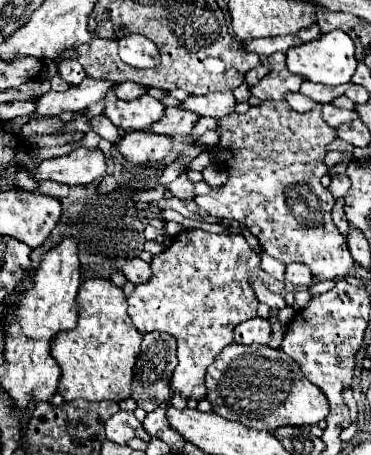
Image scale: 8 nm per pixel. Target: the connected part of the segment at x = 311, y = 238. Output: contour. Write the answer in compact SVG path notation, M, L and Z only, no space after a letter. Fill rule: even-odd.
M263 101L261 105L251 107L243 115L231 113L223 117L217 131L221 133L219 145L233 149L233 157L220 164L220 167L229 173L229 179L217 191L195 197L195 203L213 217L225 217L245 223L249 231L259 237L267 255L285 265L293 261L307 265L313 271L315 281L349 275L355 267L355 261L351 257L345 237L331 219L331 209L335 205L333 193L327 191L319 181L323 175L327 175L327 167L323 163L323 157L327 153L325 147L337 137L335 129L321 119L321 107L315 107L309 113L297 113L289 107L287 101Z

